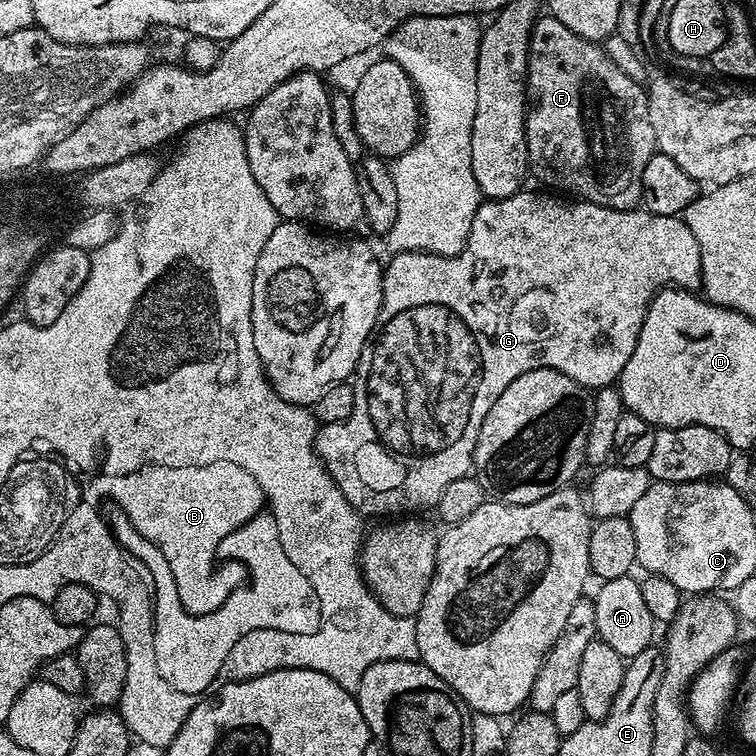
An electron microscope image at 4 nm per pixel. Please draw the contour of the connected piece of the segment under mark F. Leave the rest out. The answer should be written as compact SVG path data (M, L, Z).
M544 14L536 21L530 36L530 50L528 51L528 110L524 114L524 129L526 130L526 146L528 147L528 167L531 175L537 176L544 184L549 184L549 189L555 190L560 194L573 192L573 197L581 201L606 206L607 208L636 208L641 203L642 194L642 170L646 170L646 162L656 155L658 149L654 138L654 126L650 126L650 114L648 113L648 93L645 85L639 80L630 78L630 74L622 74L614 62L604 53L603 47L599 43L582 38L574 34L558 18L551 14Z

